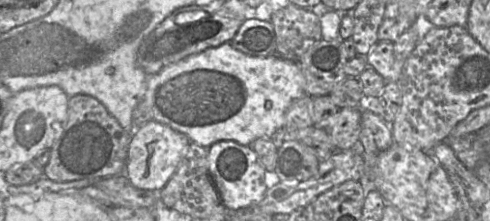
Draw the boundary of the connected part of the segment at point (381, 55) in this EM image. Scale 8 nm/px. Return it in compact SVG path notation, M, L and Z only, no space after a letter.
M377 41L365 57L366 66L372 67L380 74L385 83L393 81L399 83L403 63L397 60L394 54L394 43Z

